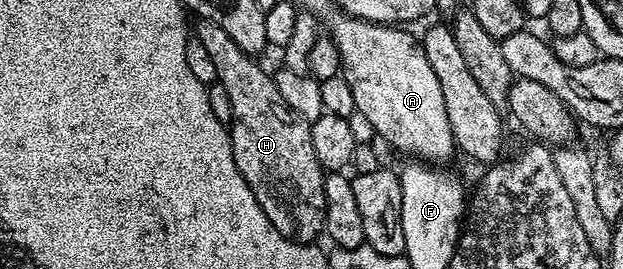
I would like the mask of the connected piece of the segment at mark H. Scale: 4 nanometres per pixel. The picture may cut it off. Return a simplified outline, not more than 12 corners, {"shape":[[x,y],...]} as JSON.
{"shape":[[216,24],[196,36],[232,100],[232,156],[276,232],[313,243],[310,123]]}

